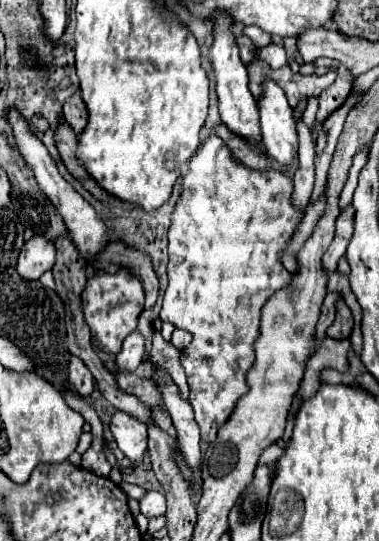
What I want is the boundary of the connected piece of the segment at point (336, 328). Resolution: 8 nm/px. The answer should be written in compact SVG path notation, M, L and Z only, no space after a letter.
M344 301L338 303L338 315L334 319L334 323L328 327L328 337L332 339L348 339L350 333L352 333L352 325L354 325L354 319L352 319L352 313L350 309L346 307Z

